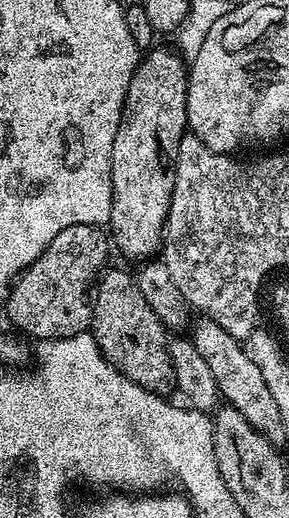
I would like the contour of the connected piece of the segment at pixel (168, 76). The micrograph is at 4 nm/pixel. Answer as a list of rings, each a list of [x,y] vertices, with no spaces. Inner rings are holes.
[[[153,46],[140,57],[125,95],[115,146],[111,150],[113,201],[107,228],[116,251],[118,248],[136,262],[156,257],[163,248],[179,142],[189,127],[188,89],[186,61],[181,61],[180,54],[169,48]]]

